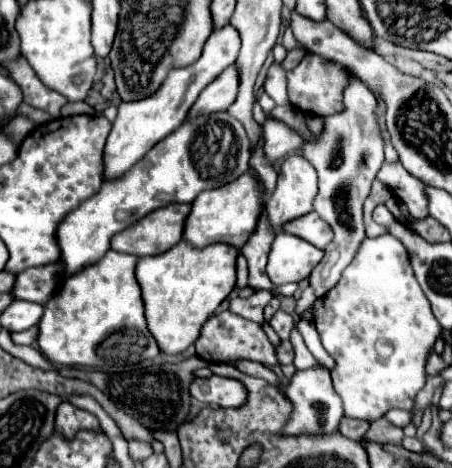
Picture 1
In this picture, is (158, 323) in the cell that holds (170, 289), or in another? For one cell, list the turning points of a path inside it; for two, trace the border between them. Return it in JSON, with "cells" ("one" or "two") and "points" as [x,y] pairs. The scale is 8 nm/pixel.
{"cells":"one","points":[[166,304],[171,320]]}

